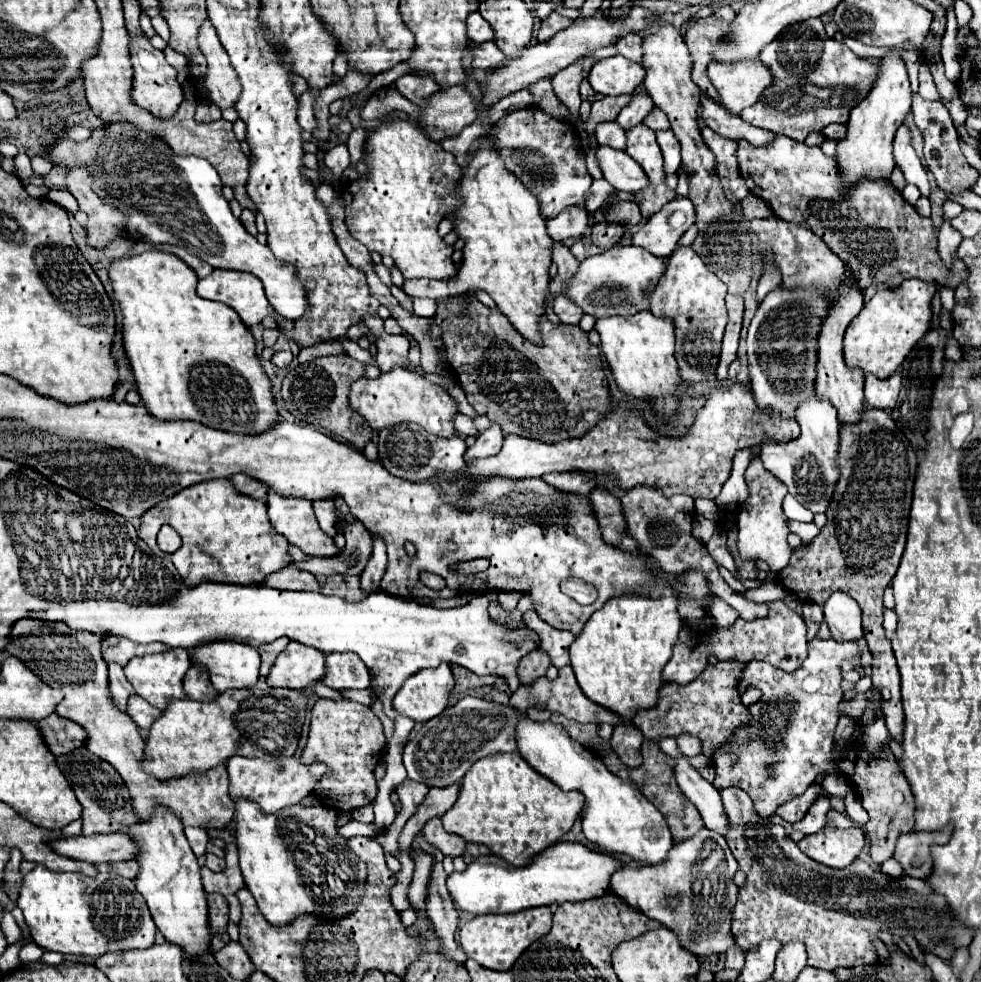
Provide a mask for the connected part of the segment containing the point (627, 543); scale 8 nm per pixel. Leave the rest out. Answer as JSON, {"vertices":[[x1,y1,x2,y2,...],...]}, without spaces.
{"vertices":[[628,531,622,533,618,549,624,553,644,555,648,559,650,575,664,583,662,595,650,597,624,593,608,599,604,607,592,613,592,617,584,623,580,635,576,635,574,643,570,645,570,659,582,693,594,703,604,705,624,719,630,719,636,709,656,705,658,689,662,687,660,673,672,655,672,645,678,639,682,619,676,611,678,597,674,595,674,589,670,589,670,583,664,581,666,573,652,557,640,551,638,541]]}

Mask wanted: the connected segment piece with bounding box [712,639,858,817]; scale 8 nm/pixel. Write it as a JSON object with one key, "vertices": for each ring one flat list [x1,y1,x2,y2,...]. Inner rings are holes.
{"vertices":[[812,639,808,647,808,657,796,669,796,673,784,673,762,661,752,661,742,669,742,677,738,681,738,693,742,695,748,687,756,687,762,691,762,699,748,705,750,723,742,725,732,733,732,737,716,749,712,755,716,767,716,789,734,785,744,789,754,801,756,813,760,817,770,817,782,803,788,799,802,795,816,779,820,771,832,771,834,759,830,755,834,743,834,731,838,723,838,705,842,701,842,663,854,663,858,657,858,643,838,643,834,639]]}

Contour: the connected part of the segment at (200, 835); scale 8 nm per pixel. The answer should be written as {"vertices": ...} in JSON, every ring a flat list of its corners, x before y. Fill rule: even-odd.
{"vertices":[[186,827,184,835,186,835,186,839,188,839,188,843,190,843,190,847,192,847,192,851,194,851,196,857,200,857,200,855,206,853,208,833,204,829,200,829,200,827]]}

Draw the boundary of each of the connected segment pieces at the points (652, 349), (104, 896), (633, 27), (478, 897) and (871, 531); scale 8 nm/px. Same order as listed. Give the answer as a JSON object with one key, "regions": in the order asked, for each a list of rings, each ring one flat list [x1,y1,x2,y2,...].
{"regions":[[[644,309,636,315,614,315,598,319,594,329,600,333,602,353,612,369,618,387,634,397,654,399,654,409,662,415,672,415,676,409,676,387,680,385,678,365,674,359,674,325,668,317,656,317]],[[36,865,24,875,16,903,24,913,32,941,44,951,100,957,110,951,142,949,154,943,156,925,144,897,136,893,132,879,116,873,88,877,84,873,62,873]],[[632,7,632,11,626,15,624,21,614,21,608,23,608,19,604,17,604,13,596,11,592,17,586,19,576,19,568,29,558,31,550,41,546,43,536,43,530,45,528,49,524,49,520,53,520,57,506,61,506,65,502,65,500,69,496,69,492,75,488,75,488,81,482,85,484,87,484,105,494,105,496,101,500,101,504,95,518,91,518,89,526,89,532,83,536,83,538,79,544,77,552,77,556,75,560,69,572,65,576,59,580,59,586,51,592,49,600,49,606,45,616,43,620,37,624,37,624,33,632,33,632,31,640,31,646,29,652,21,652,11,646,11,642,7]],[[556,843,534,855,524,867,516,867,506,859,490,853,476,857,466,869,446,877,446,887,456,909,470,915,486,913,516,913,528,907,540,907,564,901,584,901,600,897,610,889,610,875,620,867,620,861,590,851,580,843]],[[864,409,860,423,840,427,840,481,826,509,826,525,814,541,802,543,792,551,790,563,778,573,778,581,804,603,824,605,834,591,848,593,862,609,862,629,872,651,872,687,878,693,888,691,890,699,880,701,888,731,902,739,902,703,900,673,890,641,882,627,882,591,892,581,906,547,908,513,912,505,912,487,916,477,916,451,896,429,888,411]]]}

